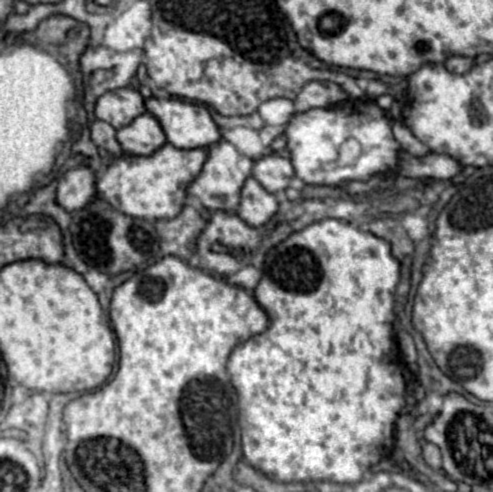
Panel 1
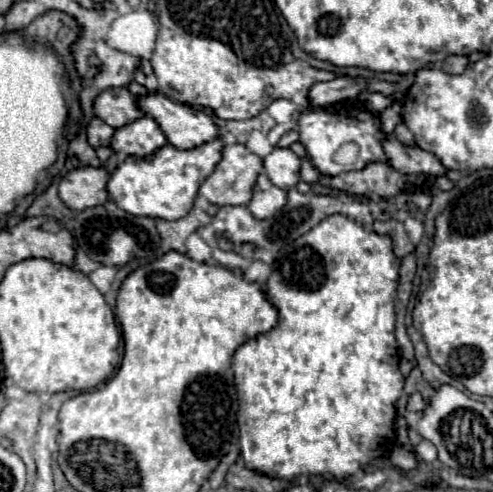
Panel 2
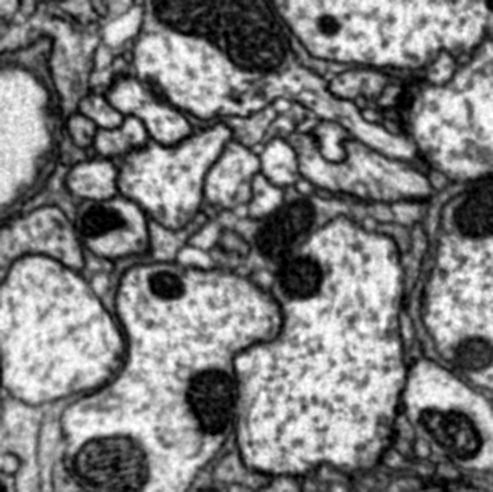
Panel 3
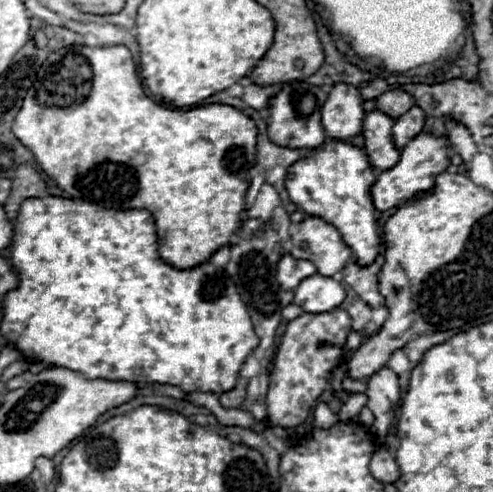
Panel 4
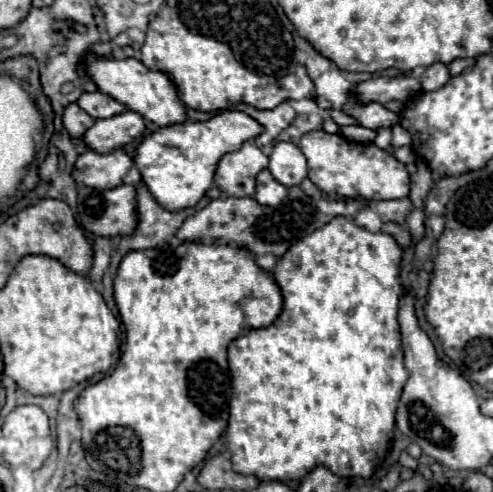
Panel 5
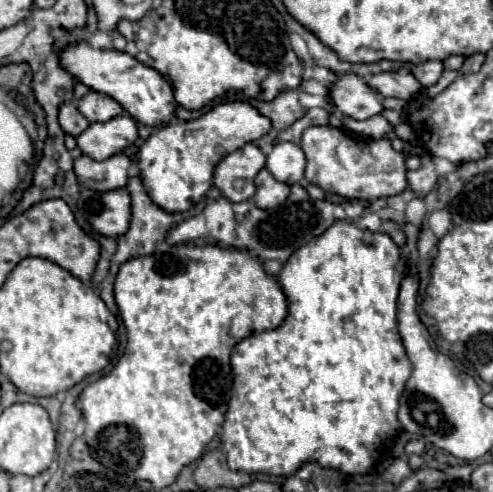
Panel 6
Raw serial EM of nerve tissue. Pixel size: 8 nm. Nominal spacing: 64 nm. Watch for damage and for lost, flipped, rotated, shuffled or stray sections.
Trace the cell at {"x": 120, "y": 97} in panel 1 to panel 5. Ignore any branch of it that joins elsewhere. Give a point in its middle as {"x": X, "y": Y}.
{"x": 98, "y": 105}

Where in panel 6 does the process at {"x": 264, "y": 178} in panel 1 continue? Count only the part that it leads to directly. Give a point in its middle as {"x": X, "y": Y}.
{"x": 286, "y": 165}

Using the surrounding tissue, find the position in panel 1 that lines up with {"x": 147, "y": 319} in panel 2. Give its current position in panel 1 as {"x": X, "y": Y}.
{"x": 141, "y": 322}

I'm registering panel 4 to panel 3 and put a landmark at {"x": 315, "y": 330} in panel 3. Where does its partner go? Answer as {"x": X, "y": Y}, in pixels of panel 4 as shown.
{"x": 159, "y": 296}

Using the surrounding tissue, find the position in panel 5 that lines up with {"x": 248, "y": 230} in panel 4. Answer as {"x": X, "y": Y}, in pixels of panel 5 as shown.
{"x": 231, "y": 240}

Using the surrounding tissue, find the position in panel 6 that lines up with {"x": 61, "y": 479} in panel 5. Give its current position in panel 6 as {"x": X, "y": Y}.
{"x": 60, "y": 479}

